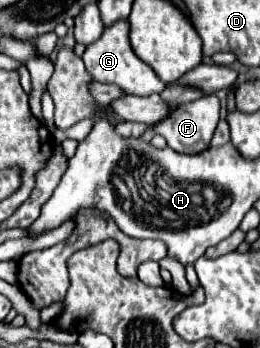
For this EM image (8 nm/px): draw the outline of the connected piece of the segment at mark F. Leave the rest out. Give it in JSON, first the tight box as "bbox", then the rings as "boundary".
{"bbox":[148,94,220,154],"boundary":[[[206,94],[194,102],[176,106],[160,124],[148,126],[154,134],[166,138],[168,146],[182,154],[198,154],[208,146],[220,120],[220,100]]]}

